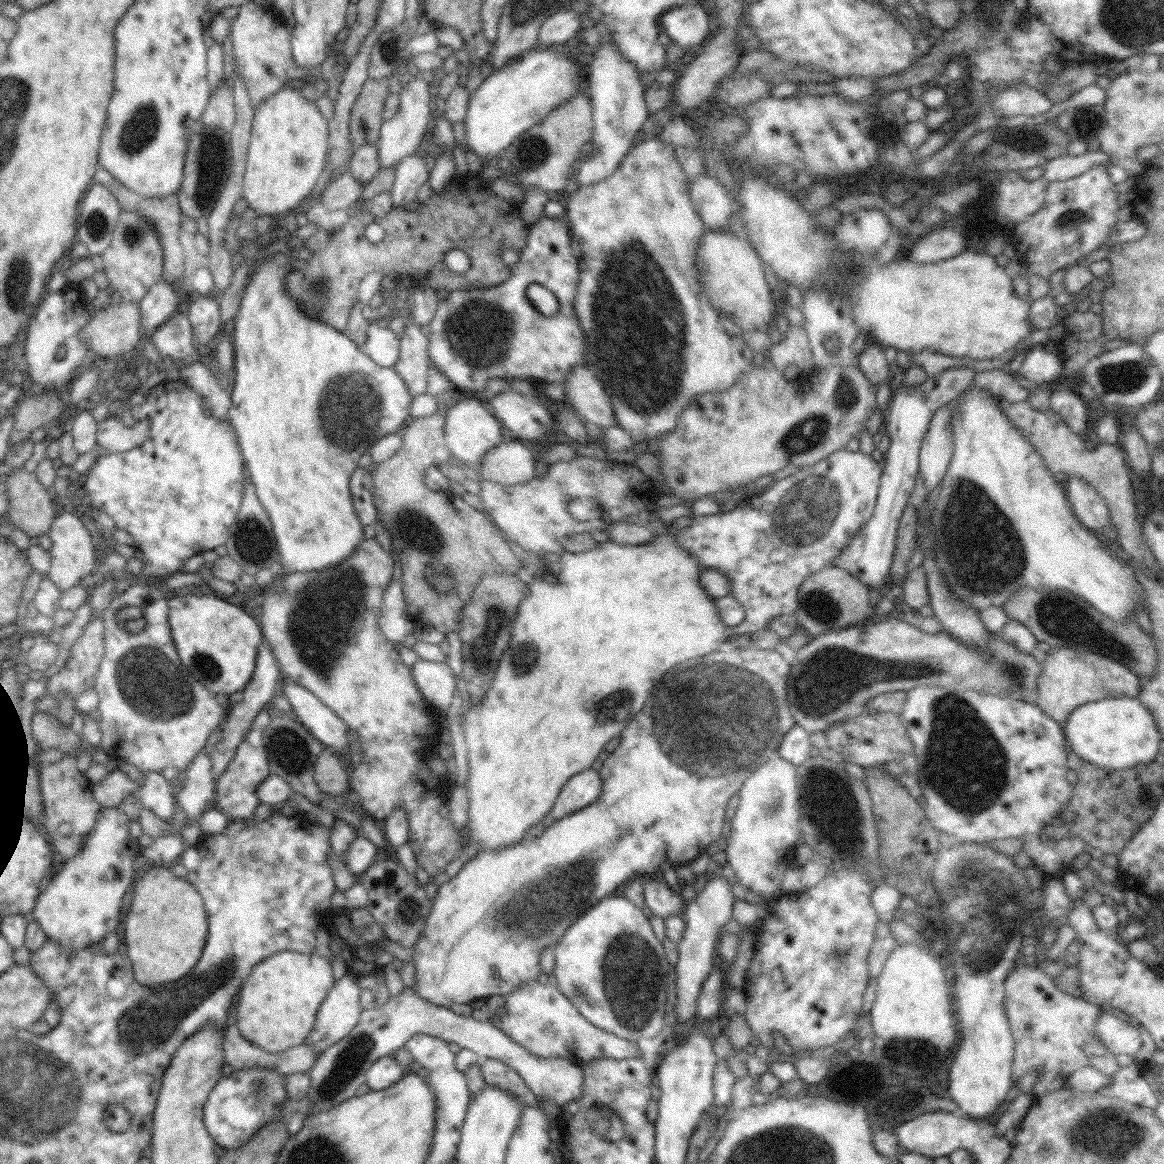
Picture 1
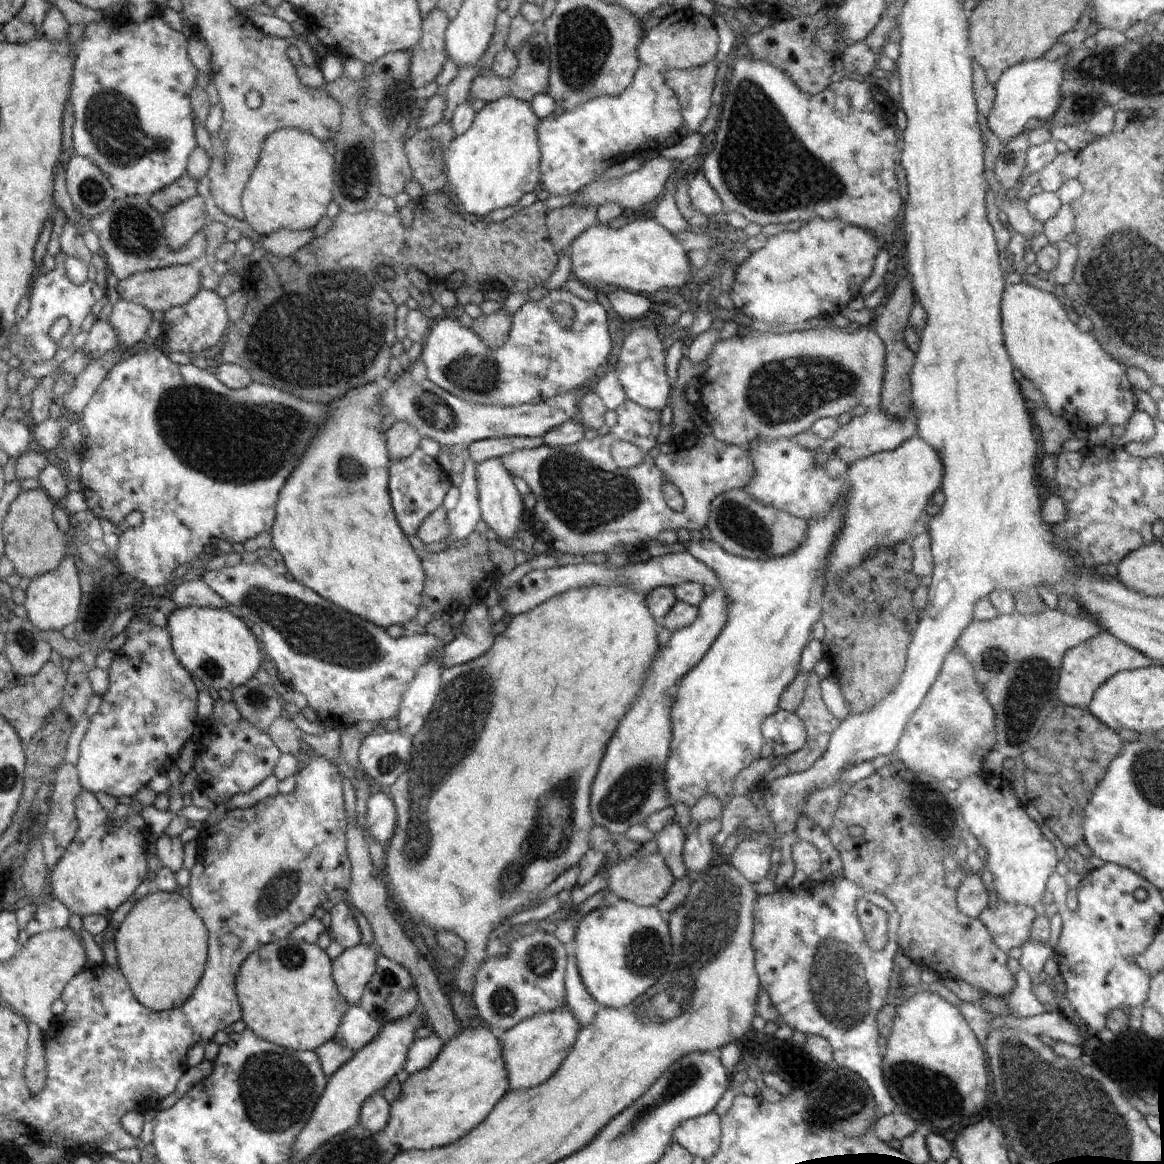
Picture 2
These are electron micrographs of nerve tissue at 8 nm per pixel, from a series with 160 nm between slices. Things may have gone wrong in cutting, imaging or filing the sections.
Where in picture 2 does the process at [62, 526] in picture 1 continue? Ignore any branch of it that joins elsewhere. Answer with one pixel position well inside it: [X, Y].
[53, 601]

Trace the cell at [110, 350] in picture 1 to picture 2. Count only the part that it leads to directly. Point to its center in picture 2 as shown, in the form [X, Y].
[159, 291]

